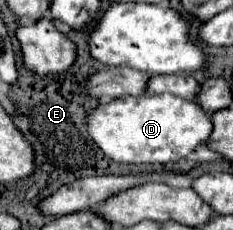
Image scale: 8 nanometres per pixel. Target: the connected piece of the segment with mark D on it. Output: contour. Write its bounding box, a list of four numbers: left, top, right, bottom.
[90,94,212,164]

